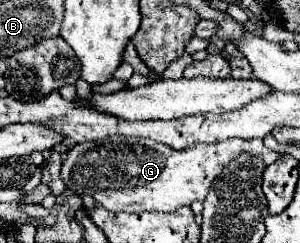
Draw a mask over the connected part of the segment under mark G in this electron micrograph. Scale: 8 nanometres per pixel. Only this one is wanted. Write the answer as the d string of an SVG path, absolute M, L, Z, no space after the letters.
M115 134L99 142L75 144L61 164L61 180L73 194L91 196L113 212L175 212L181 206L203 202L211 182L241 152L257 154L265 164L281 158L281 152L269 150L259 138L243 142L235 138L219 144L197 144L183 150L171 150L161 142Z

